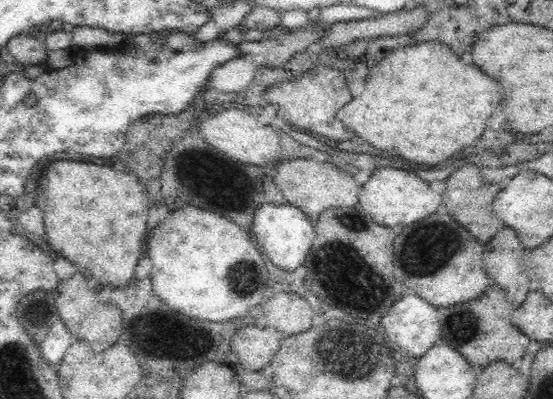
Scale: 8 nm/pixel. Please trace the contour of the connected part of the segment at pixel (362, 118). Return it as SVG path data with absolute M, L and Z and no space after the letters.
M438 41L396 48L384 60L371 66L366 78L366 90L350 104L340 108L338 118L374 148L400 154L418 164L438 164L448 160L454 152L474 144L484 132L484 122L492 116L494 108L504 96L502 86L496 80L486 76L476 66L462 64L447 44Z

